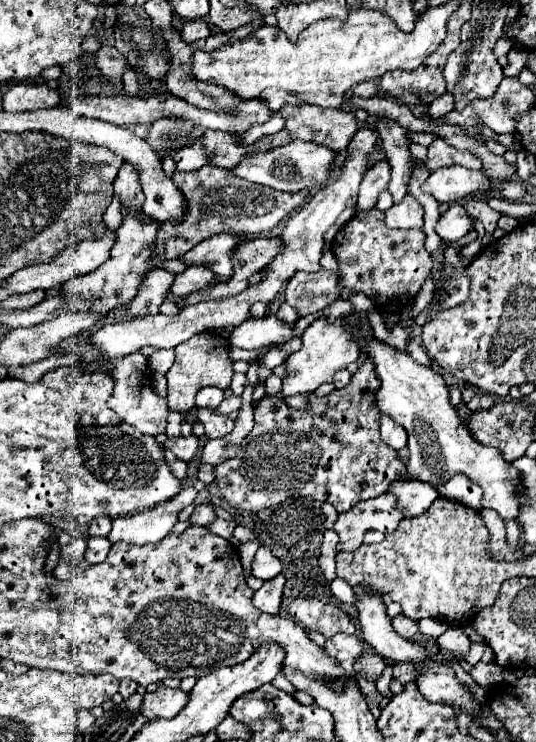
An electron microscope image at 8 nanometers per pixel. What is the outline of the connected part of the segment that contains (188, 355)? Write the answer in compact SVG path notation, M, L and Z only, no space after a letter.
M206 332L196 334L190 340L176 346L176 362L168 370L168 408L182 414L188 412L195 406L196 394L204 386L216 386L228 390L234 371L226 352L228 352L226 338L210 336Z

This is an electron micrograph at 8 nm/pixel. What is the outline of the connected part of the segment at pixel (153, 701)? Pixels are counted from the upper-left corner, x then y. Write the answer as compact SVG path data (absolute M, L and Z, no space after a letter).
M158 686L154 692L148 692L144 696L144 704L140 710L148 720L172 718L188 704L188 698L188 692L184 692L182 688Z

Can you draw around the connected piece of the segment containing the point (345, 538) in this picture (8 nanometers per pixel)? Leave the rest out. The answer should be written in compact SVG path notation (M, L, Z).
M386 492L382 496L364 500L362 504L356 504L350 512L338 516L334 524L334 532L340 538L336 550L356 552L358 546L362 546L366 530L380 530L384 534L390 534L398 528L400 520L402 514L396 510L394 494Z

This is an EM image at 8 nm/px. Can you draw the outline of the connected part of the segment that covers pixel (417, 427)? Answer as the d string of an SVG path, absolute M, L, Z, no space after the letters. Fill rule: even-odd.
M364 340L368 356L374 362L374 370L382 380L382 386L376 394L376 402L382 414L394 416L408 432L408 450L410 460L406 470L414 480L428 482L434 488L438 480L448 480L450 476L464 474L468 480L482 488L482 508L492 508L500 514L502 520L516 520L520 514L520 472L506 464L502 454L496 448L488 448L476 442L464 420L458 416L450 404L446 382L432 368L416 364L408 354L374 340Z

